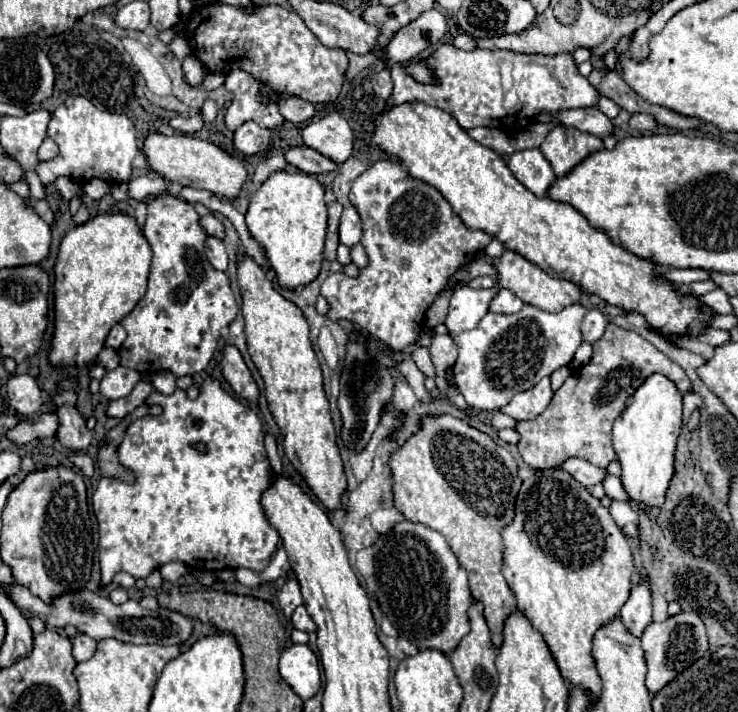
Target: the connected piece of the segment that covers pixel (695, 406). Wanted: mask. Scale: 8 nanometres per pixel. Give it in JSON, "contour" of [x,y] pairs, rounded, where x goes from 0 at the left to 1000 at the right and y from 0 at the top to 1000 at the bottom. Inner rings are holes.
{"contour":[[[932,551],[932,553],[927,553],[925,556],[925,584],[924,594],[925,597],[931,596],[932,587],[935,587],[935,581],[940,579],[940,576],[953,574],[951,559],[943,553],[943,551]]]}

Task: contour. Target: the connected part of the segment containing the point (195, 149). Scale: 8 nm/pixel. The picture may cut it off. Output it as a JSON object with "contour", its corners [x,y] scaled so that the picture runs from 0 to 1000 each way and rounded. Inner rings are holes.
{"contour":[[[206,185],[195,194],[192,202],[201,236],[217,244],[220,250],[230,256],[241,256],[247,261],[268,264],[268,267],[285,267],[293,275],[304,278],[320,278],[331,253],[333,253],[333,236],[325,225],[298,211],[293,202],[268,197],[252,188],[233,188],[222,191],[217,185]]]}

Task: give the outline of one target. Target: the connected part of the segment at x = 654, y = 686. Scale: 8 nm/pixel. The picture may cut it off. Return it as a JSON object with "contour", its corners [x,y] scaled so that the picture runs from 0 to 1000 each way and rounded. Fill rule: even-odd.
{"contour":[[[921,860],[916,865],[905,865],[900,874],[881,874],[867,899],[875,916],[875,963],[881,975],[889,975],[894,966],[900,966],[900,961],[905,961],[905,955],[913,955],[927,938],[932,938],[932,933],[943,930],[954,916],[959,916],[957,882],[943,860]]]}

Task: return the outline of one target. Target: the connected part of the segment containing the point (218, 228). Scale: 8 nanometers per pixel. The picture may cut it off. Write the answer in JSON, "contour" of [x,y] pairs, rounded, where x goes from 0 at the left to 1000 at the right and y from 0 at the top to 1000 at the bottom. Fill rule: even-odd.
{"contour":[[[279,301],[271,306],[271,317],[276,320],[279,329],[285,331],[293,331],[293,334],[304,334],[304,317],[287,303],[287,301]]]}

